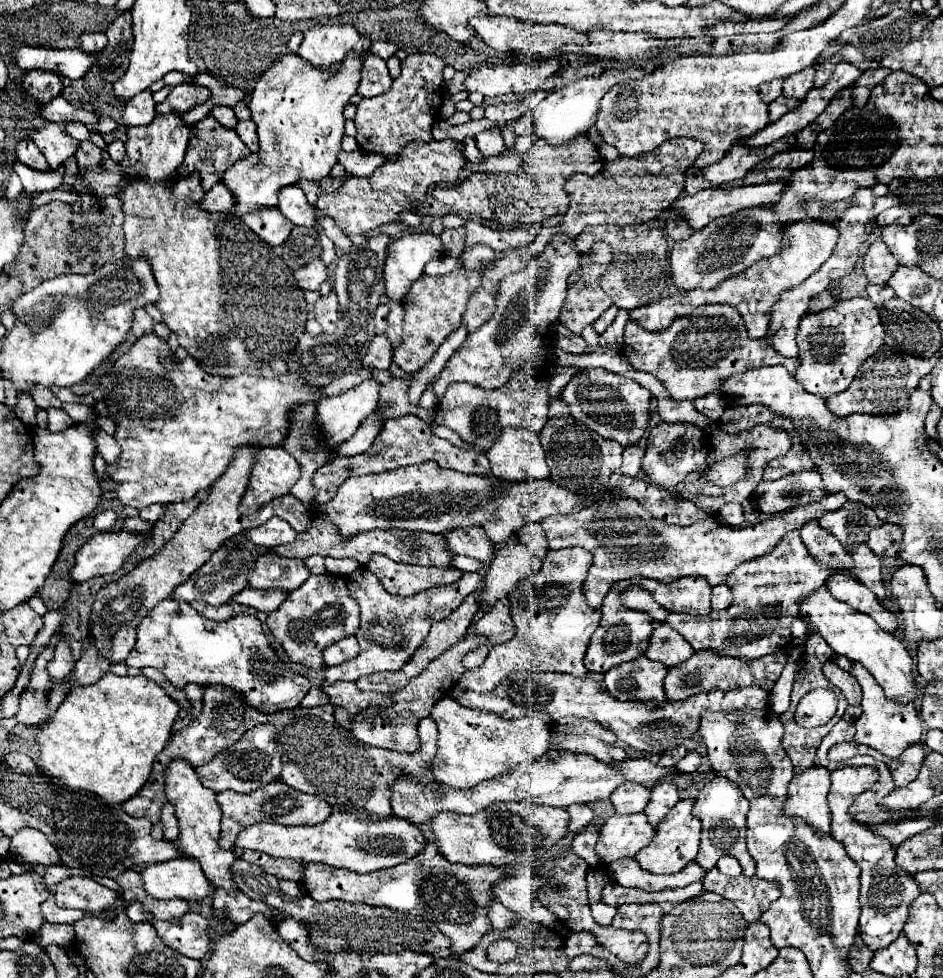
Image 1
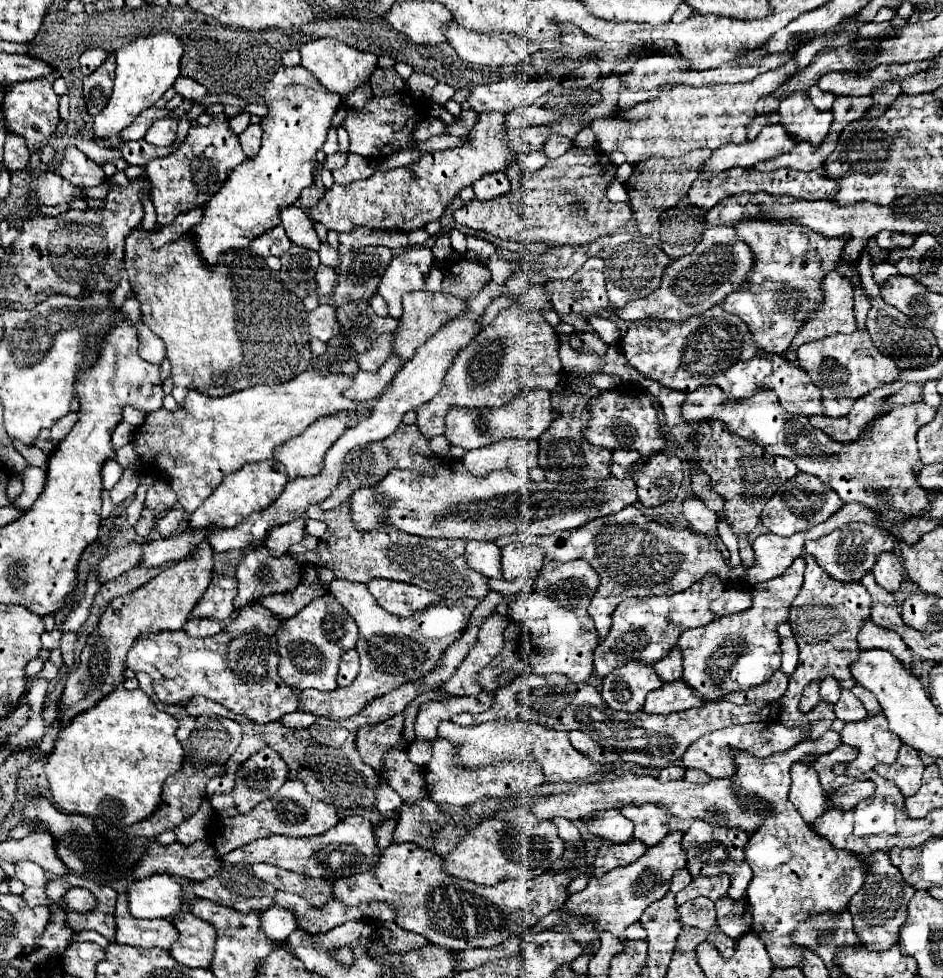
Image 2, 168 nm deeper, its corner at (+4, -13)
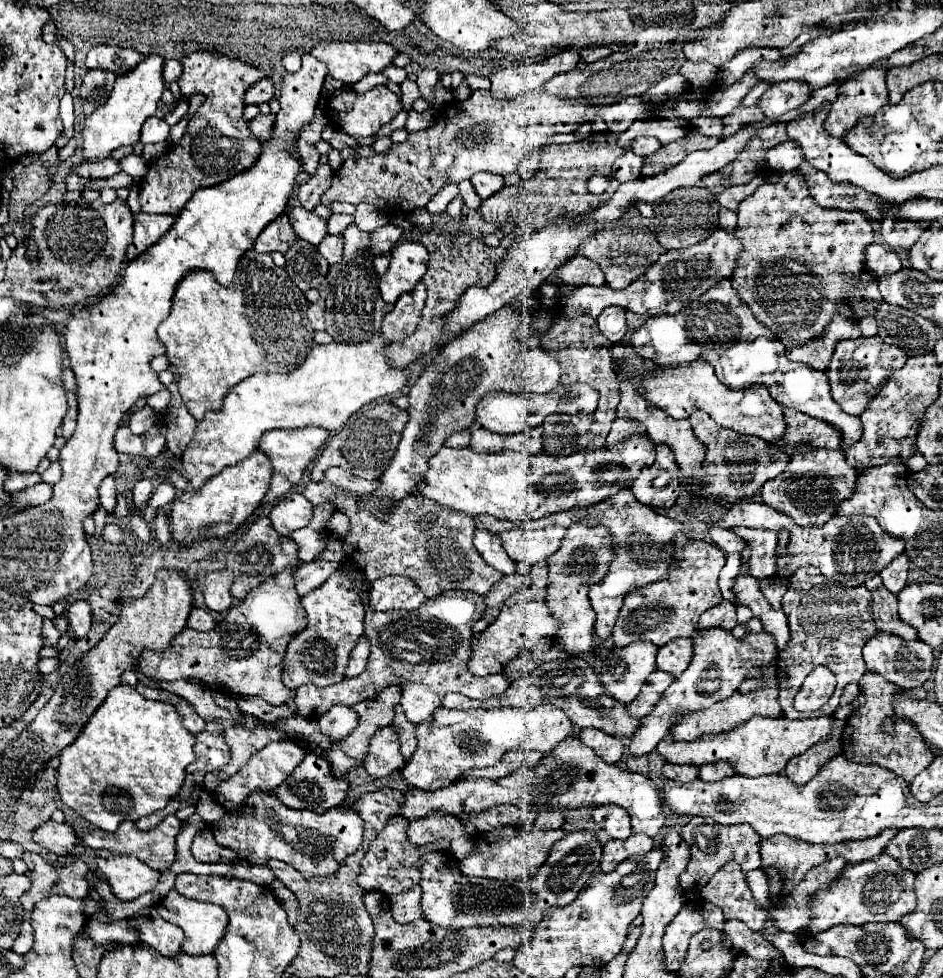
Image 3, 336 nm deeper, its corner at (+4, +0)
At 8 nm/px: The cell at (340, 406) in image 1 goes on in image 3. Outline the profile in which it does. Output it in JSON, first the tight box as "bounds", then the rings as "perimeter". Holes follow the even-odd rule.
{"bounds":[259,428,329,504],"perimeter":[[[299,428],[299,430],[269,430],[259,438],[259,450],[271,460],[273,466],[273,478],[269,492],[263,498],[263,504],[275,504],[279,502],[303,476],[307,464],[317,456],[319,448],[327,442],[329,432],[323,428]]]}

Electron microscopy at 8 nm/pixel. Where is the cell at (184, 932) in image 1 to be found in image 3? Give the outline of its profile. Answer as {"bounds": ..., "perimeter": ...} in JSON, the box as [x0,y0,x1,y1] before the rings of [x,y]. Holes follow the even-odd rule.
{"bounds":[157,888,227,956],"perimeter":[[[175,888],[169,890],[169,894],[161,900],[157,906],[161,918],[167,918],[171,924],[177,924],[185,932],[185,942],[183,942],[183,952],[191,956],[201,956],[201,954],[211,954],[217,946],[217,942],[223,938],[225,926],[227,926],[227,914],[221,906],[209,904],[209,902],[199,902],[191,900],[183,894],[179,894]]]}

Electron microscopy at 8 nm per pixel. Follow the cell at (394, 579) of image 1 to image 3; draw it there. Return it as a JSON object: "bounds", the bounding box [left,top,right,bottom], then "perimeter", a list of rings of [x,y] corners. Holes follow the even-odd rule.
{"bounds":[369,576,425,612],"perimeter":[[[385,576],[371,584],[369,608],[377,612],[391,610],[417,610],[425,602],[425,594],[419,586],[405,576]]]}

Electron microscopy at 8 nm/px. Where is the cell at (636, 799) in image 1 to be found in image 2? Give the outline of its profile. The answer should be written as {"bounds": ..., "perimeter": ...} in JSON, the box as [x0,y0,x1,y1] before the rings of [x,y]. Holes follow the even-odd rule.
{"bounds":[583,809,633,843],"perimeter":[[[617,809],[593,811],[593,815],[585,817],[583,821],[589,833],[613,843],[625,843],[633,837],[633,823],[629,823],[629,819],[625,819]]]}

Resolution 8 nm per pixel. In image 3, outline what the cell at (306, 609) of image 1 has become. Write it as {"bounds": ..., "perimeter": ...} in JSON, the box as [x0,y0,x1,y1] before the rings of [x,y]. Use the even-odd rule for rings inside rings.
{"bounds":[283,570,365,690],"perimeter":[[[337,570],[323,586],[303,596],[301,604],[307,612],[309,624],[287,646],[283,684],[289,690],[297,690],[303,684],[333,686],[345,678],[351,650],[363,634],[365,610],[361,604],[361,594],[355,588],[355,580]]]}

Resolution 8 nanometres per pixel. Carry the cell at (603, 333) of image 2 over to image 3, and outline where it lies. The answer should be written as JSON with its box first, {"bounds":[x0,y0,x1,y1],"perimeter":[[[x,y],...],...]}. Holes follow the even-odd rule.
{"bounds":[597,306,627,344],"perimeter":[[[607,306],[599,318],[597,318],[597,326],[601,330],[601,334],[611,342],[617,344],[623,340],[625,332],[627,332],[627,324],[625,324],[625,310],[619,306]]]}

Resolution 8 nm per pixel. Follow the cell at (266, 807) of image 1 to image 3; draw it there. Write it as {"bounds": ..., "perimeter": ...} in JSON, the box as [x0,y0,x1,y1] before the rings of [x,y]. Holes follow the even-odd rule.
{"bounds":[275,752,349,814],"perimeter":[[[309,752],[305,760],[289,774],[289,778],[275,792],[279,800],[285,802],[285,806],[291,806],[295,810],[311,810],[311,812],[323,814],[329,808],[341,806],[347,798],[347,790],[349,790],[349,780],[345,776],[335,776],[325,758]]]}

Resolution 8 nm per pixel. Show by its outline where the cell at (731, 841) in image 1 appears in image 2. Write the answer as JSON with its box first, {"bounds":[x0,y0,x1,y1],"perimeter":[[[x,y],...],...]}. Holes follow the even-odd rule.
{"bounds":[683,819,751,899],"perimeter":[[[695,819],[689,831],[683,835],[683,849],[687,851],[687,869],[691,877],[711,877],[719,873],[727,873],[731,877],[731,899],[745,897],[747,883],[751,881],[751,867],[745,861],[743,847],[749,839],[747,831],[729,831],[729,827],[713,827],[705,823],[705,819]]]}

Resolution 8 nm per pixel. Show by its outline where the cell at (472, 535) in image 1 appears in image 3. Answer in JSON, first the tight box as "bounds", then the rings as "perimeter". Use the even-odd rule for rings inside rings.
{"bounds":[475,530,515,574],"perimeter":[[[487,530],[475,532],[475,548],[483,556],[483,560],[487,564],[491,564],[495,570],[499,570],[503,574],[513,574],[515,572],[515,562],[503,550],[497,534],[491,534]]]}

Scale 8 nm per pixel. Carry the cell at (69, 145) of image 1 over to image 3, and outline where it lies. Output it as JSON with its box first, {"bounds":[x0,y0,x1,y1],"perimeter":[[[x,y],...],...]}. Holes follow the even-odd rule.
{"bounds":[75,158,121,178],"perimeter":[[[105,158],[101,162],[81,162],[75,172],[83,178],[111,178],[121,172],[121,166],[115,158]]]}

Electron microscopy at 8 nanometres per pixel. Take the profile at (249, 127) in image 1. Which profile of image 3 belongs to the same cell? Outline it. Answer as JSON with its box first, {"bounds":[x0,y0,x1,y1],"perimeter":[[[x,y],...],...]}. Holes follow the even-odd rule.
{"bounds":[249,114,275,140],"perimeter":[[[259,114],[257,118],[253,118],[253,120],[249,122],[249,126],[251,126],[251,132],[253,132],[259,140],[269,140],[271,134],[273,134],[273,122],[275,122],[275,116],[273,116],[273,114],[267,114],[267,116]]]}

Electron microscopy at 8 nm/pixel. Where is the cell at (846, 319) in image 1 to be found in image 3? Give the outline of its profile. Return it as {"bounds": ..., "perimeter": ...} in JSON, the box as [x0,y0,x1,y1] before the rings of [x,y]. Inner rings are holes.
{"bounds":[825,335,907,416],"perimeter":[[[878,335],[860,336],[839,342],[833,352],[831,364],[825,372],[829,378],[833,400],[841,406],[843,412],[859,416],[867,408],[869,400],[873,400],[873,396],[879,394],[881,386],[885,386],[893,370],[899,370],[901,366],[905,366],[905,360],[907,360],[907,352],[903,348],[895,344],[885,344]]]}

